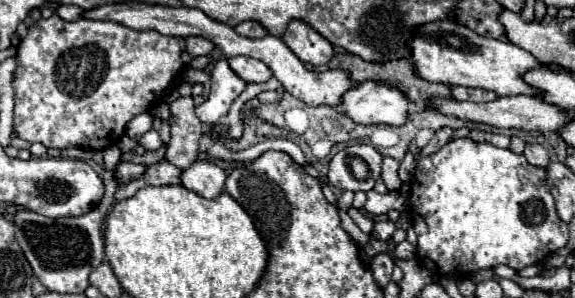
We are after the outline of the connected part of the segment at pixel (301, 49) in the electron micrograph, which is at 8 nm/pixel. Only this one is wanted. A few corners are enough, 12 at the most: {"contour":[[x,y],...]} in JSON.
{"contour":[[291,21],[281,39],[303,63],[319,67],[333,45],[307,23]]}

